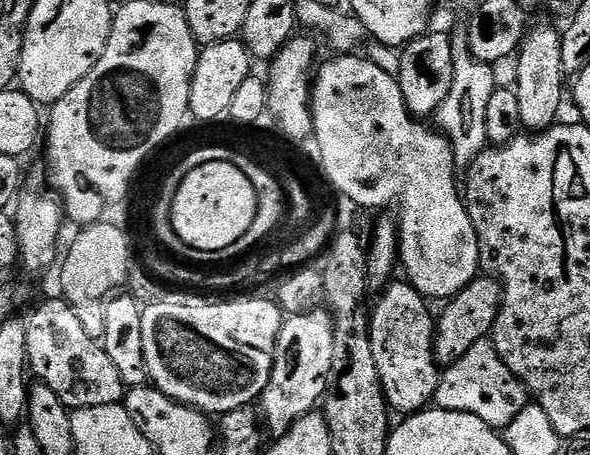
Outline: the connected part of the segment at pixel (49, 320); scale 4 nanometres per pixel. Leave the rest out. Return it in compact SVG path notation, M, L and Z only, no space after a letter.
M57 298L38 305L27 330L31 375L36 375L39 383L48 384L69 410L110 406L123 401L126 386L118 374L118 366L114 366L103 347L82 330L82 322L78 322L78 314L74 314L67 300Z

